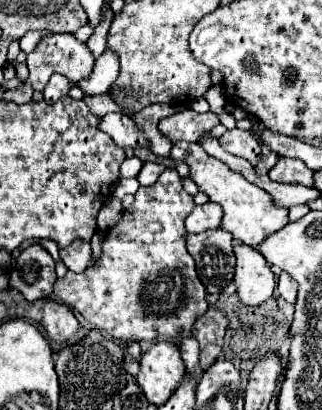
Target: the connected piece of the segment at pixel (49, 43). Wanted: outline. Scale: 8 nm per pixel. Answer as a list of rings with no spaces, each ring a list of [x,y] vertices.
[[[70,33],[48,35],[40,45],[28,55],[26,65],[30,69],[28,83],[34,91],[42,91],[52,73],[66,75],[72,83],[78,83],[94,67],[94,57],[86,49],[86,43],[80,43]]]

